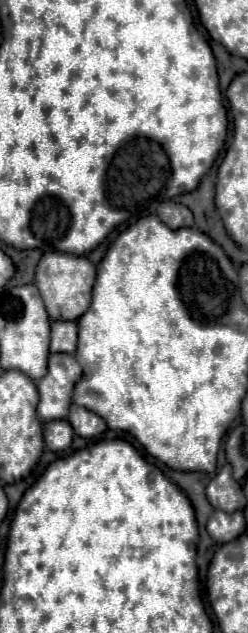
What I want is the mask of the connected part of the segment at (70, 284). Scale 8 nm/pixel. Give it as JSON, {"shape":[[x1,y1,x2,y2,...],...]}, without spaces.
{"shape":[[59,251,43,253,35,271,35,285,53,321,55,319,77,321,77,317,81,317,87,311,87,305,91,303,93,283,95,283,95,265,87,257,77,257,69,253,59,253]]}

